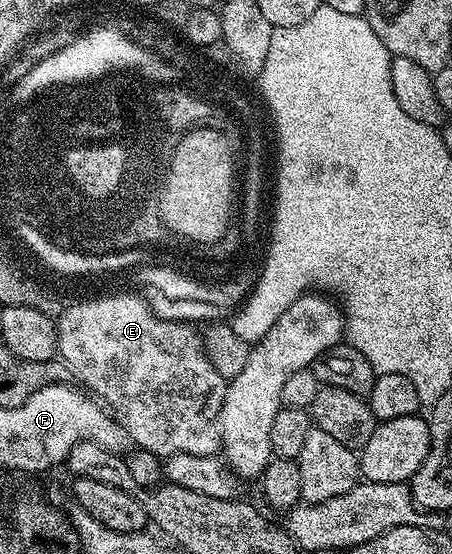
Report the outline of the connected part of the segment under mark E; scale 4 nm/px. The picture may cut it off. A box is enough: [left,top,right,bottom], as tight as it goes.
[56,291,227,459]

